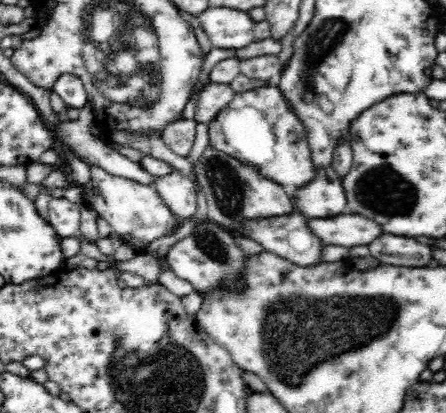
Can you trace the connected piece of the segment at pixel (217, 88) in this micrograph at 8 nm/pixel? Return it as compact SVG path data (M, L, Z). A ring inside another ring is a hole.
M211 83L202 90L196 108L194 120L200 123L210 122L230 104L231 100L237 96L237 91L228 84Z

